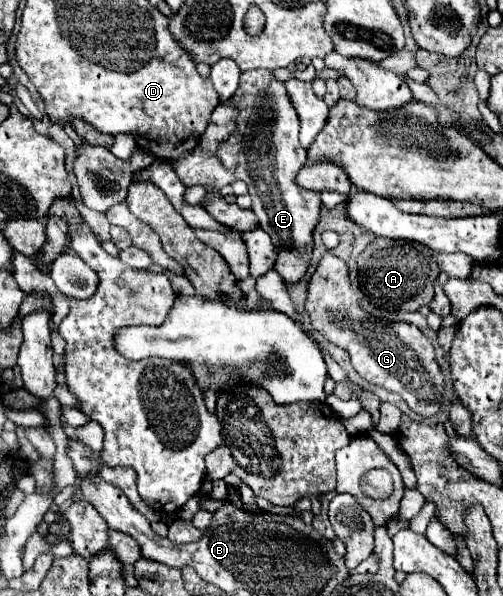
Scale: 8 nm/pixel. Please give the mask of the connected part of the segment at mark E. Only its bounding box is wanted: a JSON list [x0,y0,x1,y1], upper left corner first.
[173,81,321,283]

